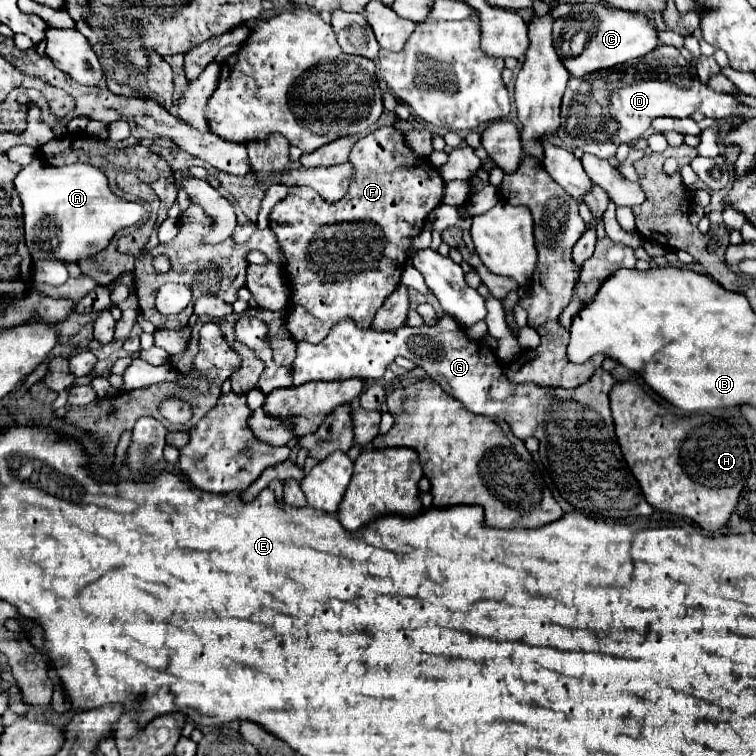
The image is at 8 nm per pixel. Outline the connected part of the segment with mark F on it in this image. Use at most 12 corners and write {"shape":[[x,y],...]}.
{"shape":[[400,130],[350,152],[340,202],[270,212],[286,330],[370,328],[444,180]]}

